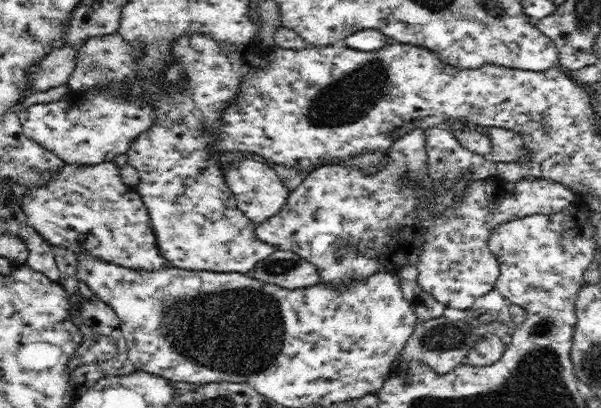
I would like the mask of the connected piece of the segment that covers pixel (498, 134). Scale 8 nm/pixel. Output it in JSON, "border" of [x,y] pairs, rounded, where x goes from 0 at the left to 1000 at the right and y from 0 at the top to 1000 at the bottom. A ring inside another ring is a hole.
{"border":[[[814,311],[810,326],[817,343],[815,387],[830,397],[855,397],[869,392],[879,382],[879,370],[872,363],[870,338],[854,321]]]}

